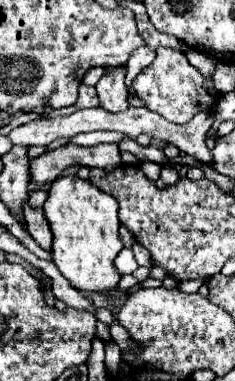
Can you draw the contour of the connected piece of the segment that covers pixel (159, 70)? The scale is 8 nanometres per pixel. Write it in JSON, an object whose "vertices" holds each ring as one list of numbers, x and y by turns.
{"vertices":[[159,48,157,58,133,80,133,88,149,110,157,112,173,124,189,122,197,112,203,112,203,108,207,108,207,112,215,112,215,104,219,100,219,92,213,88,213,80,203,78,199,70,187,62,185,54,173,48]]}

